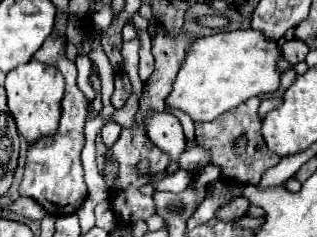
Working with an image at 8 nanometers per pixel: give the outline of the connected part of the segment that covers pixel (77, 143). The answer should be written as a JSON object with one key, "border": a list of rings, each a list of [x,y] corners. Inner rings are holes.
{"border":[[[50,34],[40,50],[36,52],[34,60],[44,64],[54,64],[62,72],[66,80],[66,92],[62,98],[62,116],[56,134],[44,136],[36,140],[36,144],[28,146],[26,156],[26,170],[20,184],[20,196],[34,198],[50,216],[68,216],[74,214],[82,202],[86,200],[86,184],[84,184],[84,170],[80,162],[80,150],[84,146],[84,122],[90,114],[90,100],[80,92],[76,84],[76,64],[66,58],[66,38]]]}

